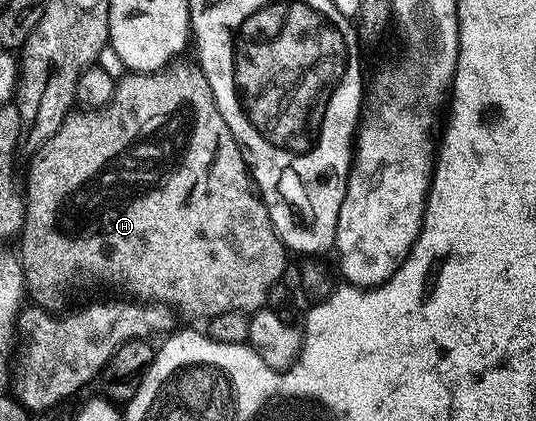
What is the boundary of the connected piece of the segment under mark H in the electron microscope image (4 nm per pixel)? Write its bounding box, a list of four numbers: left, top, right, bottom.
[18,62,290,322]

